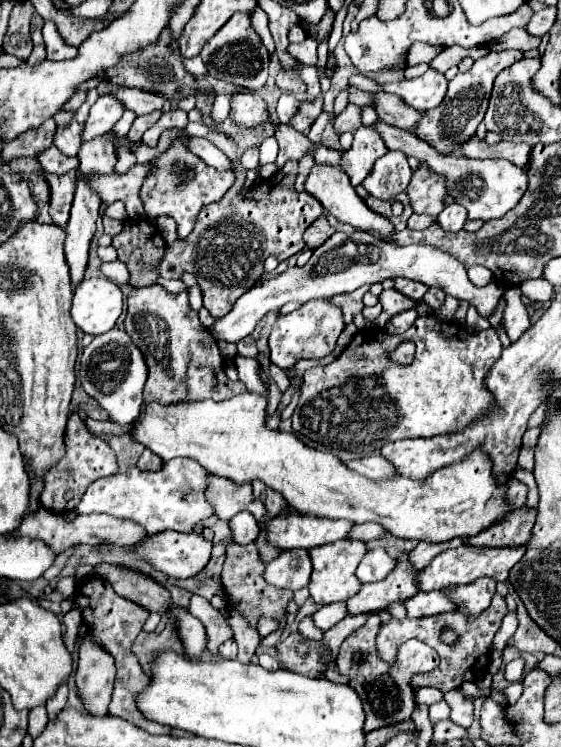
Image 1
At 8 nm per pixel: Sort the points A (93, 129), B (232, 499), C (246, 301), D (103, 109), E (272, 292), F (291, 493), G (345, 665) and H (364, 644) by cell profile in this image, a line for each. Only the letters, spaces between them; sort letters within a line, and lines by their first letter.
A D
B
C E
F
G H

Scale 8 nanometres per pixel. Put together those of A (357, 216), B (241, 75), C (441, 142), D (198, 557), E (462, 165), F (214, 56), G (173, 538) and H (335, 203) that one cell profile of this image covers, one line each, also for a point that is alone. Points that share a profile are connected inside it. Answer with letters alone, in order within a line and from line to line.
A H
B F
C
D G
E

